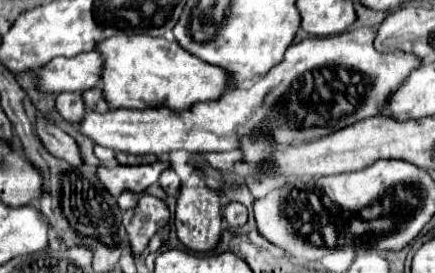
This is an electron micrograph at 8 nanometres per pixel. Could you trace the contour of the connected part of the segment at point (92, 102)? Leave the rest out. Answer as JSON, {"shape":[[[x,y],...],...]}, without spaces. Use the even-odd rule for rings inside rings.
{"shape":[[[94,87],[94,89],[84,93],[84,103],[86,103],[88,109],[94,109],[94,111],[106,111],[106,109],[110,109],[108,101],[104,99],[102,89],[98,89],[98,87]]]}

